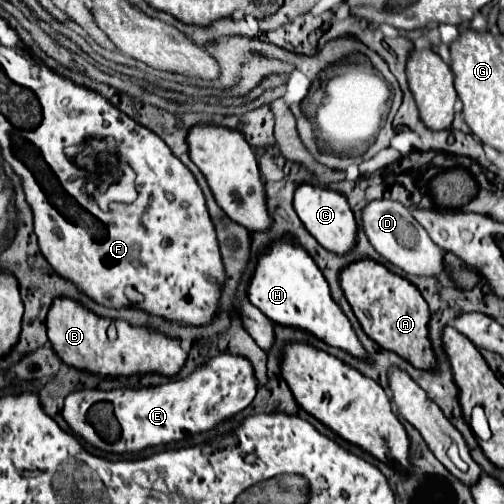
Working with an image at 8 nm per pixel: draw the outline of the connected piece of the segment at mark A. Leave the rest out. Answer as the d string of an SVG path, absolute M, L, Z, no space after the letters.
M360 260L344 268L340 274L340 284L362 330L378 346L396 352L400 358L408 360L420 370L432 370L432 366L436 366L432 342L428 342L428 304L418 294L414 284L398 274L392 274L388 268L374 260Z

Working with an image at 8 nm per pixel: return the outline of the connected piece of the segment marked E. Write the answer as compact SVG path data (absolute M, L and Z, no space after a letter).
M220 354L212 358L208 364L196 368L188 378L174 380L156 388L142 388L142 390L78 390L66 396L62 418L68 422L68 426L74 430L74 434L82 436L88 444L94 448L108 452L108 454L138 454L150 446L170 444L170 442L182 442L186 436L194 436L206 430L216 428L220 422L234 418L238 412L242 412L256 394L256 382L254 382L254 370L250 360L242 356L232 354Z

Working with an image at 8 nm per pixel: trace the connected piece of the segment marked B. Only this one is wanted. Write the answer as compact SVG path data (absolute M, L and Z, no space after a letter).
M56 298L48 310L48 338L56 356L76 368L90 374L106 376L136 376L136 374L162 374L176 376L186 362L186 352L180 348L178 340L170 340L162 332L136 328L128 322L98 318L82 304L70 298Z

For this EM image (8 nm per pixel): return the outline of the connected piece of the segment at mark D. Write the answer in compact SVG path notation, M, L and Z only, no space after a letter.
M394 200L370 202L362 212L362 226L374 250L390 264L398 266L402 272L414 274L414 276L430 276L430 278L438 278L444 272L442 248L438 248L430 240L428 232L416 222L412 212L400 202L394 202Z

